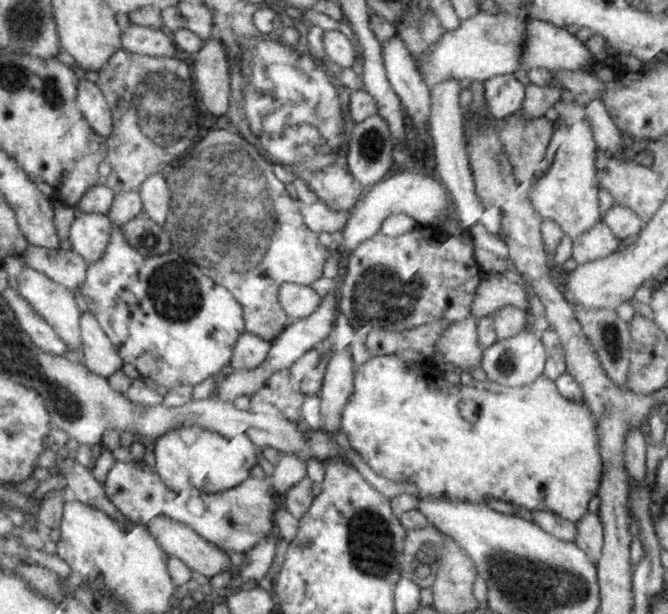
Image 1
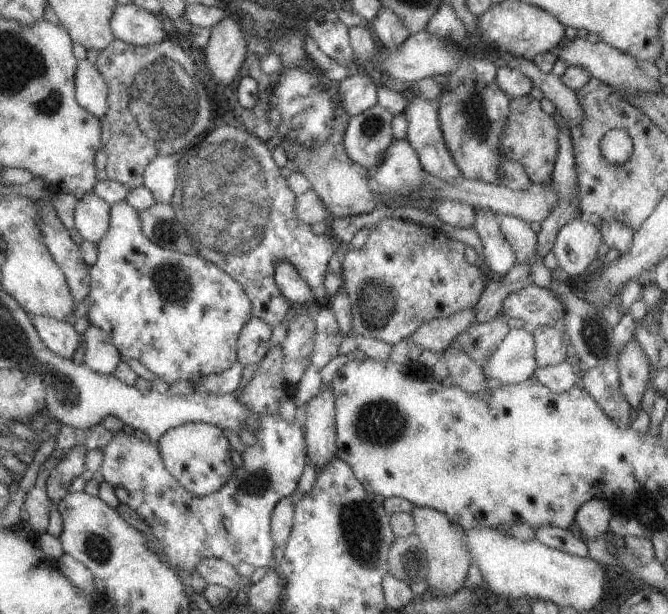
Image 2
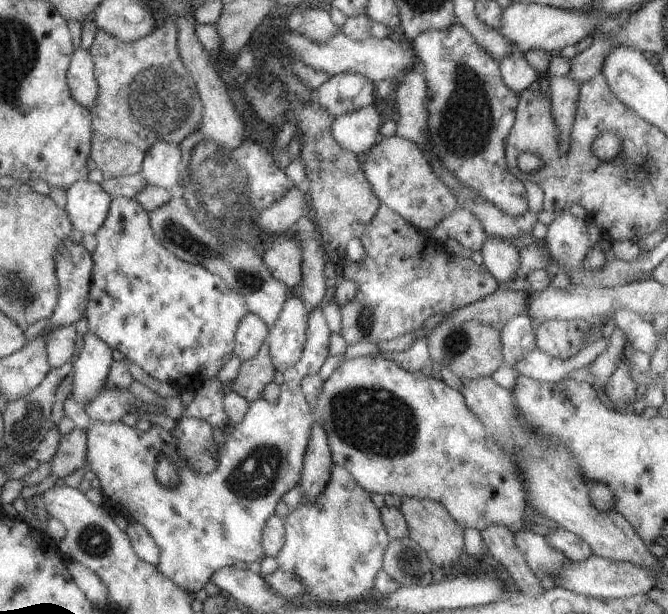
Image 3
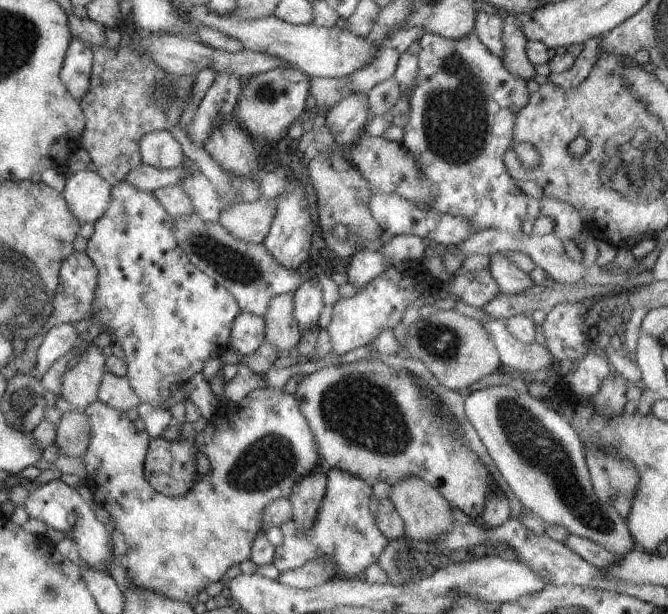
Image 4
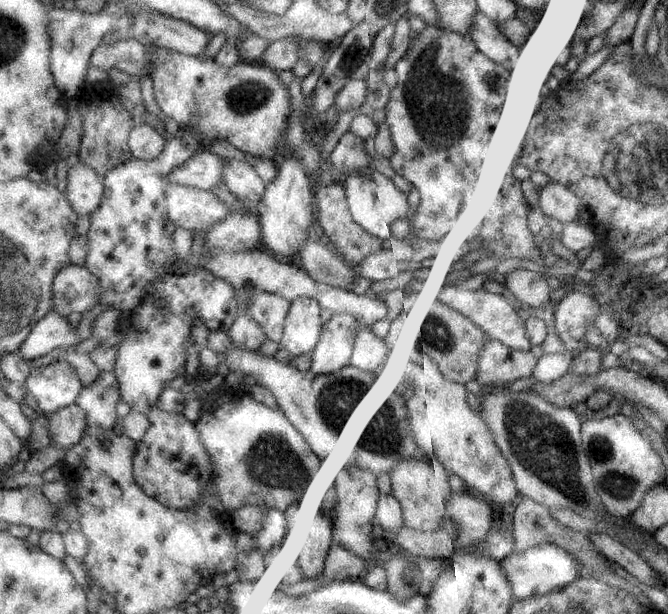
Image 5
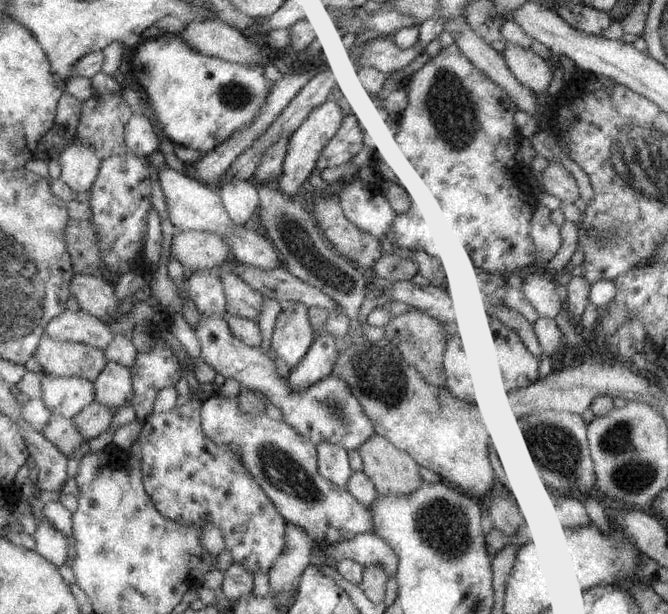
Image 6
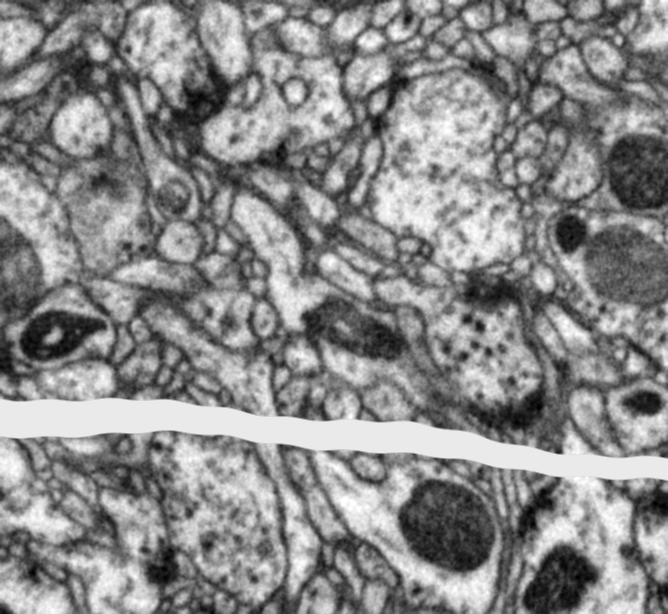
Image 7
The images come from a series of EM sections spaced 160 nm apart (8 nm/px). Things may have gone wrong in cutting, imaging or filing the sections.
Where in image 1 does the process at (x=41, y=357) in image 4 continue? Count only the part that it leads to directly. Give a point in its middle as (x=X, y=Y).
(x=47, y=337)

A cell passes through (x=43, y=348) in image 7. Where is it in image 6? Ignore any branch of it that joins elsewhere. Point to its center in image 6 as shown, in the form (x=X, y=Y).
(x=59, y=358)

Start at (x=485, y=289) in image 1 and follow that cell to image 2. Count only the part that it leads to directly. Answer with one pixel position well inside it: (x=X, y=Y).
(x=535, y=305)

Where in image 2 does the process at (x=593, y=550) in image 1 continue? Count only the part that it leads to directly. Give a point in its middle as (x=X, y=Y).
(x=592, y=518)

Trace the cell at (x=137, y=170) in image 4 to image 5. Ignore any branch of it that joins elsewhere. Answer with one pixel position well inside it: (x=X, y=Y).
(x=202, y=173)

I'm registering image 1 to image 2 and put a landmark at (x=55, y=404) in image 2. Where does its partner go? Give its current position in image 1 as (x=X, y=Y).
(x=49, y=410)

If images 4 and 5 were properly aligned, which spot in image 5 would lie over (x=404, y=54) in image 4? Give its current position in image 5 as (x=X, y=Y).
(x=392, y=42)

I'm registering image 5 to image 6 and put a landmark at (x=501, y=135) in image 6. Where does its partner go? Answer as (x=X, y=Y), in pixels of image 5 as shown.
(x=479, y=128)

